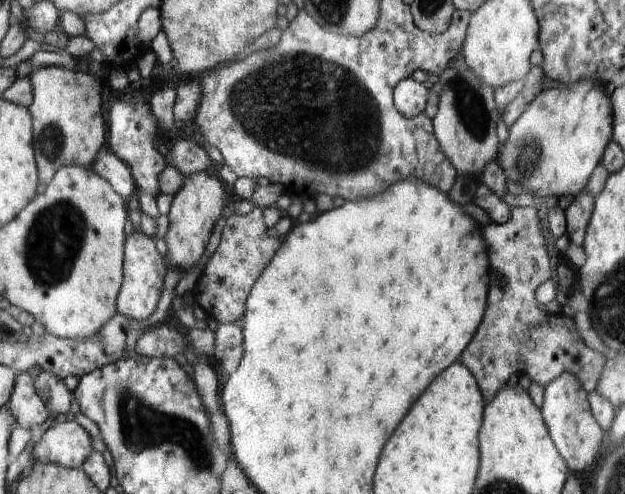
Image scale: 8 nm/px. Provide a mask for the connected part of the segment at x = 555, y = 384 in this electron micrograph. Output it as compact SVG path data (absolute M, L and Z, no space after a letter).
M564 371L545 387L544 402L541 408L545 425L559 455L567 460L571 471L583 471L585 467L589 467L597 457L601 441L605 441L603 431L599 427L600 423L594 415L591 415L589 404L585 387L573 372Z

